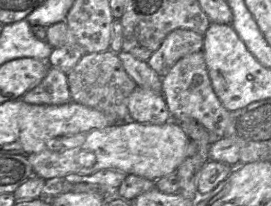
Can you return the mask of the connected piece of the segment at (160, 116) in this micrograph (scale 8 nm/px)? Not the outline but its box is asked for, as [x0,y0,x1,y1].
[128,86,172,125]

